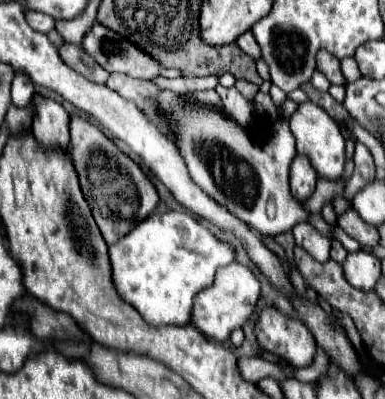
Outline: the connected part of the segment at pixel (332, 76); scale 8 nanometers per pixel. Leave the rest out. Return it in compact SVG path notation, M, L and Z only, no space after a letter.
M319 51L317 55L317 69L323 71L323 75L333 83L333 85L345 85L345 79L339 69L339 59L331 55L329 51Z

